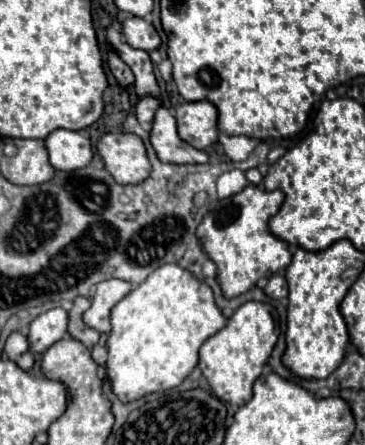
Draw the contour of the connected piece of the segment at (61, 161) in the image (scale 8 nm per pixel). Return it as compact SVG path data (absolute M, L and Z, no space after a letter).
M55 129L45 137L45 149L49 161L59 171L75 171L85 167L93 159L91 141L77 131Z

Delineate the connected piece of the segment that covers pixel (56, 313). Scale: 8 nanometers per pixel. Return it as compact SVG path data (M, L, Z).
M55 307L41 313L37 319L31 321L29 327L29 351L31 353L47 351L53 343L67 335L67 323L69 313L63 307Z

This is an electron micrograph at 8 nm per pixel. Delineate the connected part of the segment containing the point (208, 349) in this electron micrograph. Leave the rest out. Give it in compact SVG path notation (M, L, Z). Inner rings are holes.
M263 301L243 303L229 323L211 335L199 351L199 367L207 377L213 393L223 401L245 405L245 401L253 397L253 381L257 381L261 375L277 339L279 333L275 333L273 307Z

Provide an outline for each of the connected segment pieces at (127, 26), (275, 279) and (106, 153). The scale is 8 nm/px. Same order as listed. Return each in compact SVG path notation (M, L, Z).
M127 17L123 21L123 37L133 49L153 51L161 45L161 37L155 27L143 17Z
M273 275L269 281L267 281L267 285L265 285L265 289L263 289L269 297L273 297L273 299L281 299L281 297L287 297L289 295L289 287L287 287L287 281L285 281L285 277L283 275Z
M107 133L97 141L107 173L119 185L135 185L149 177L151 163L143 141L133 133Z

